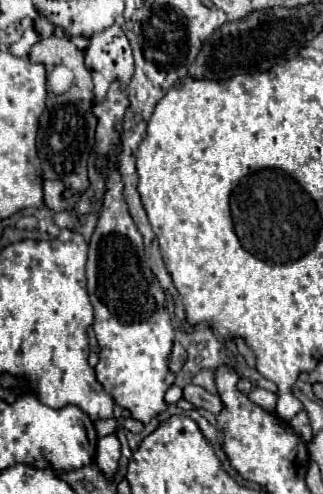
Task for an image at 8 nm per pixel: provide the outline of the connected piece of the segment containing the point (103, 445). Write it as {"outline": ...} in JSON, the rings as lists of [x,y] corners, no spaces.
{"outline":[[[108,434],[98,440],[98,450],[96,450],[96,464],[106,476],[114,476],[118,468],[118,458],[120,458],[120,444],[116,434]]]}

